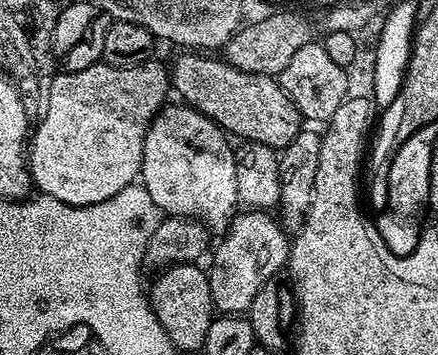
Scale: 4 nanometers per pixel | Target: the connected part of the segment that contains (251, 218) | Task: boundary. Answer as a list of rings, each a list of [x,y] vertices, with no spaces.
[[[246,209],[235,214],[230,228],[217,240],[209,256],[210,288],[215,312],[223,315],[242,315],[249,312],[252,297],[260,293],[263,285],[271,282],[278,270],[287,266],[291,240],[273,214],[262,209]]]

